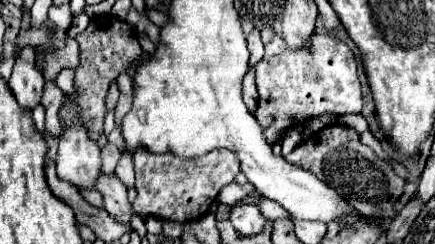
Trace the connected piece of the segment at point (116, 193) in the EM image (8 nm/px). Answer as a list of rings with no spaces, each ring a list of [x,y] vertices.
[[[100,173],[100,177],[96,179],[96,191],[102,193],[104,209],[108,213],[112,213],[112,217],[116,217],[122,223],[130,223],[132,207],[126,197],[126,187],[114,173],[110,173],[110,175]]]

